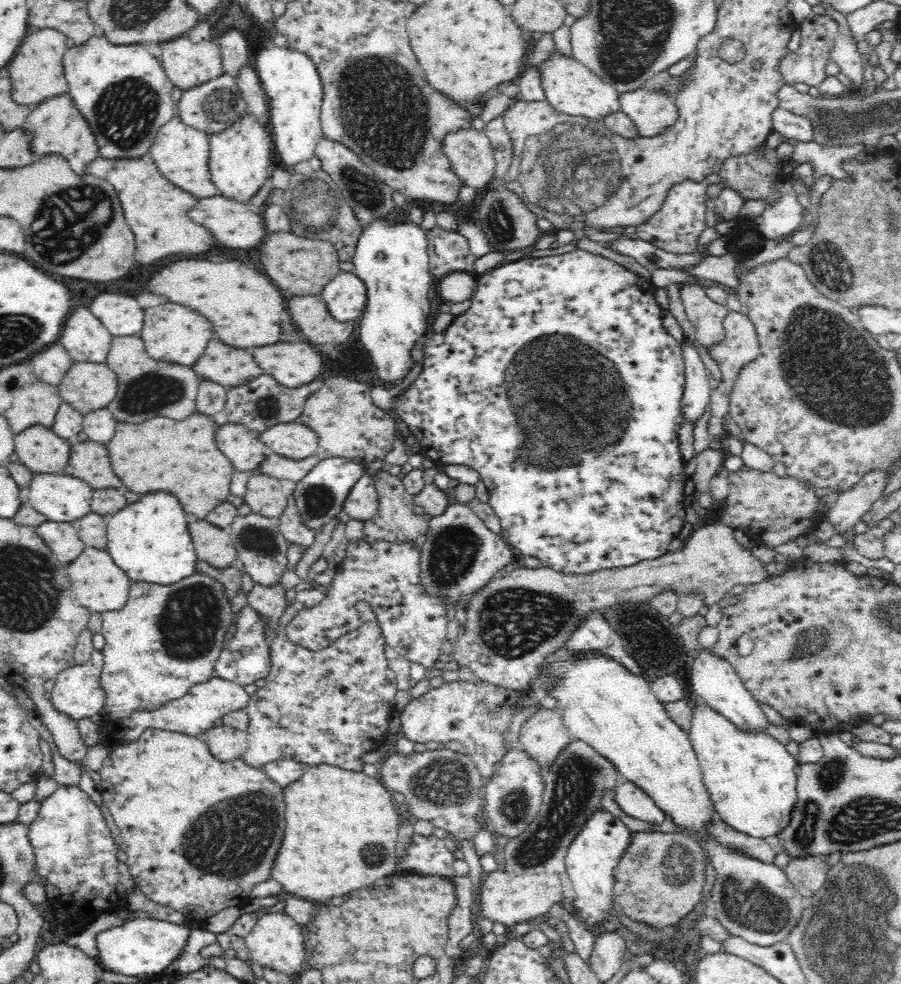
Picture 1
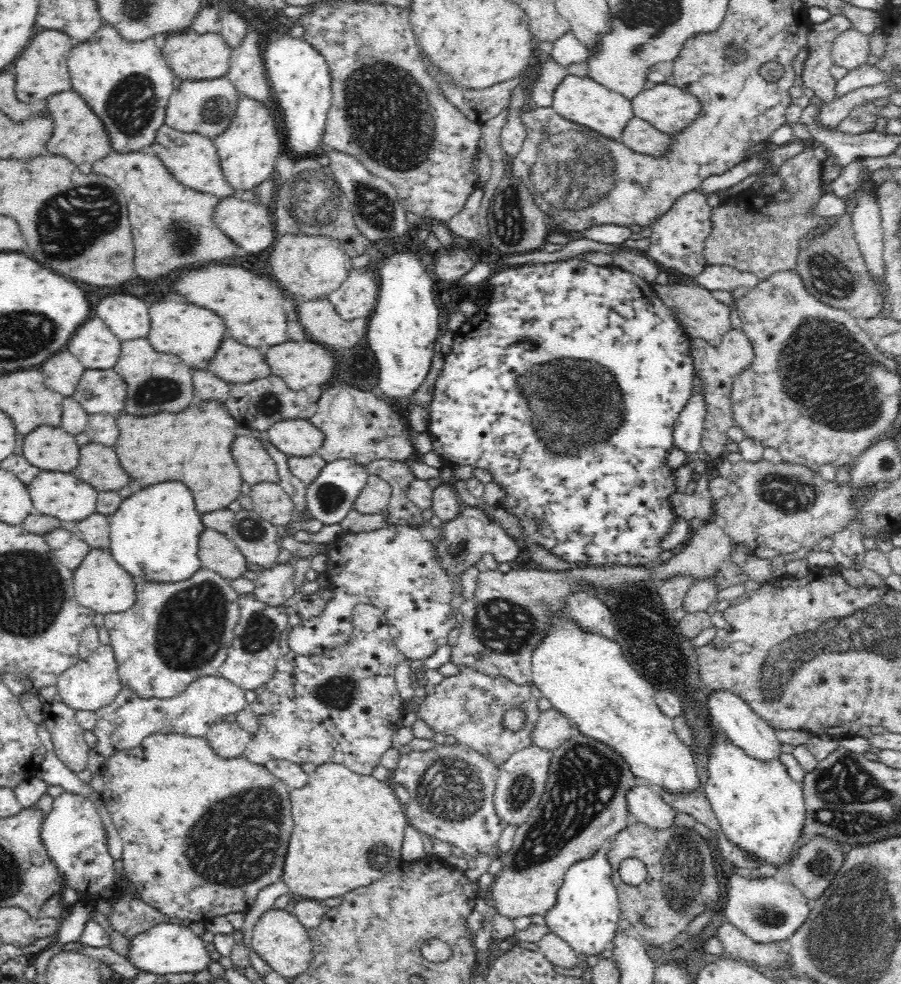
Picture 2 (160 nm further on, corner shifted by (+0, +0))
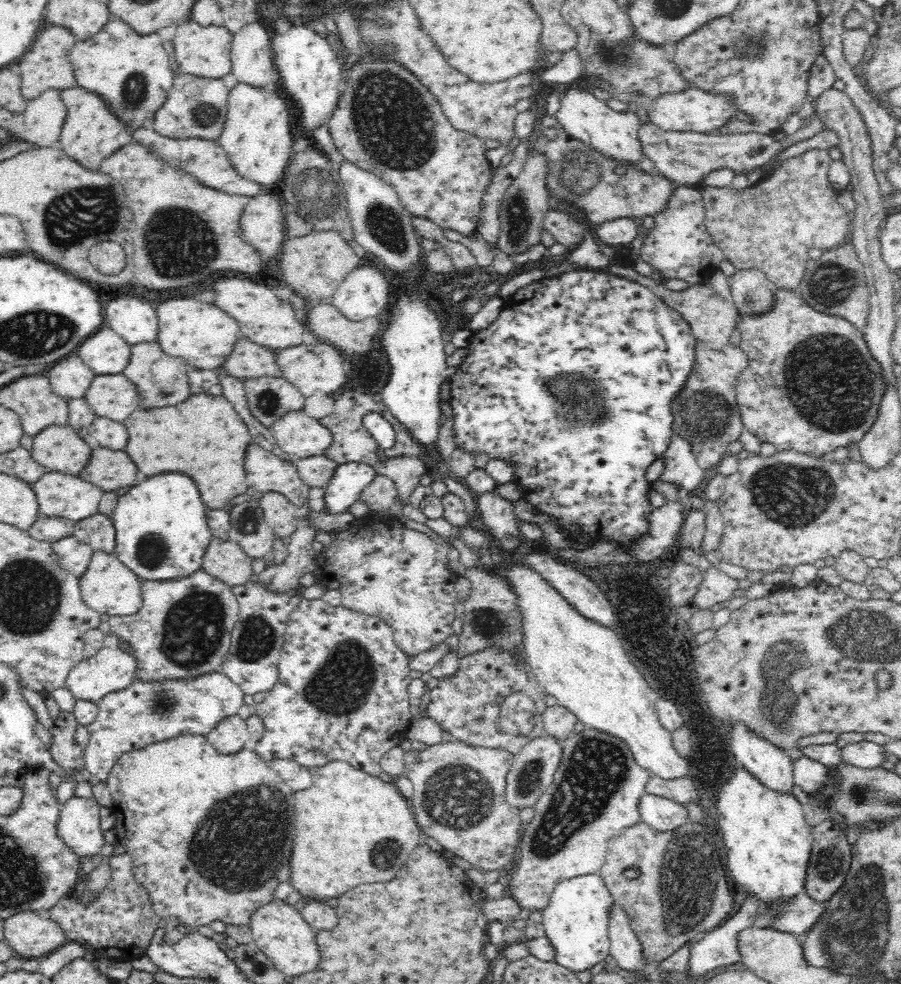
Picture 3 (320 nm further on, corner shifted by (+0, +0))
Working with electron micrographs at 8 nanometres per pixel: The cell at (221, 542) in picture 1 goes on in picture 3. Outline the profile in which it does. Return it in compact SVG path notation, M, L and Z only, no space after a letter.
M212 537L203 555L203 569L230 587L250 582L254 574L253 558L234 541Z

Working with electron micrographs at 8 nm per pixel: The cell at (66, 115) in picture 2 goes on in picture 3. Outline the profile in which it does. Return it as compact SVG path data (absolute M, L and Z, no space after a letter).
M78 86L62 90L60 94L66 105L66 120L58 139L63 146L62 150L87 169L98 170L102 160L133 140L132 127L110 111L110 105L104 97Z

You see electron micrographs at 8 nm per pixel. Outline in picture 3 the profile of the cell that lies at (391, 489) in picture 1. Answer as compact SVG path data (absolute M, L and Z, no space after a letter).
M398 456L380 460L374 467L377 474L387 476L394 481L398 491L398 501L409 503L409 496L420 485L420 478L426 474L427 462L423 457Z

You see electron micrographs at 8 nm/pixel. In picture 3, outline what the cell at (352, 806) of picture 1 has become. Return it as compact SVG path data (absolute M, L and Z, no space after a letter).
M334 761L313 768L311 774L314 782L312 788L296 792L296 826L298 826L298 834L296 834L294 852L292 852L292 860L290 860L290 868L292 868L292 878L290 880L292 880L295 891L300 893L302 897L308 896L308 898L338 898L346 892L352 891L358 884L382 882L382 880L390 881L392 878L396 878L400 868L403 868L403 865L408 861L408 857L423 842L423 834L414 818L414 813L412 813L410 801L398 791L398 788L392 782L384 782L377 776L352 767L346 761Z

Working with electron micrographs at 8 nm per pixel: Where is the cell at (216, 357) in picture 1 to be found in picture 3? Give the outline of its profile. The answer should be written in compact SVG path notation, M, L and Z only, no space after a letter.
M246 338L236 342L234 352L221 365L228 374L239 379L258 377L282 377L282 369L276 362L276 354Z

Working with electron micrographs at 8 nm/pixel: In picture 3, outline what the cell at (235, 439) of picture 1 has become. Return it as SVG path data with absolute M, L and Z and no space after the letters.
M258 444L249 445L245 455L246 480L257 494L279 492L292 504L306 506L311 486L304 484L294 462L287 462Z

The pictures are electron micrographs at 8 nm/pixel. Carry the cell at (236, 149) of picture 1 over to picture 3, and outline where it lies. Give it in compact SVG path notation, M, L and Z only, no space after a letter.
M238 83L230 89L225 125L217 140L240 176L266 189L281 180L292 157L294 116L288 102L274 88Z

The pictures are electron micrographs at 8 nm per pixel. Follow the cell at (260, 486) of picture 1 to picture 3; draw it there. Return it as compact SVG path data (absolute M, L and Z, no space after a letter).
M264 492L257 496L266 525L278 538L290 537L299 525L298 506L279 492Z

